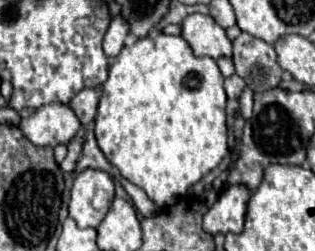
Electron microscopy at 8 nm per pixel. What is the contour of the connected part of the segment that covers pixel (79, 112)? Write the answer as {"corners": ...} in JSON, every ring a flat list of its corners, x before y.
{"corners":[[84,87,80,93,74,95,74,99,70,101,70,107,74,109,76,117,80,119,82,125,94,121,96,117,96,109,98,109,98,99,100,99,100,87]]}

